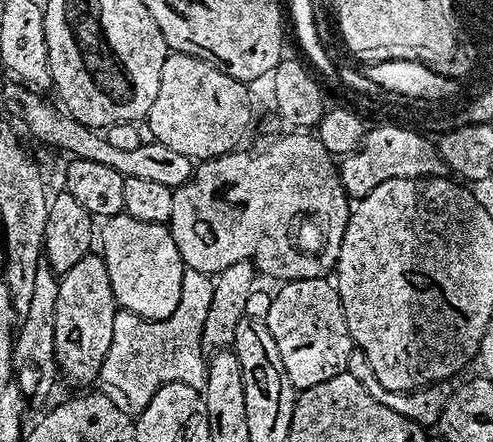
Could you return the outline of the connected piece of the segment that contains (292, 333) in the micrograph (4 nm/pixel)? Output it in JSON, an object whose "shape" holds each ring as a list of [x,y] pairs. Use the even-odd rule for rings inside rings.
{"shape":[[[308,278],[283,283],[264,311],[268,330],[272,330],[272,338],[276,338],[284,370],[288,370],[288,378],[296,390],[320,386],[320,382],[328,382],[328,378],[345,372],[348,358],[356,348],[344,318],[338,289],[328,281]]]}

